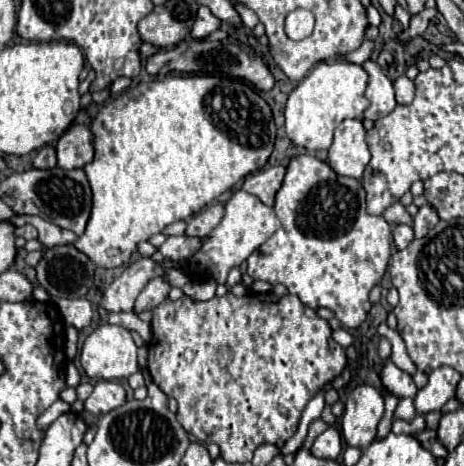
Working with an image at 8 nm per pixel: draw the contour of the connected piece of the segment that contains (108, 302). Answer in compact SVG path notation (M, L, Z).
M142 257L130 263L120 277L104 291L100 305L110 313L134 311L134 301L152 277L164 277L162 267L158 267L150 257Z

